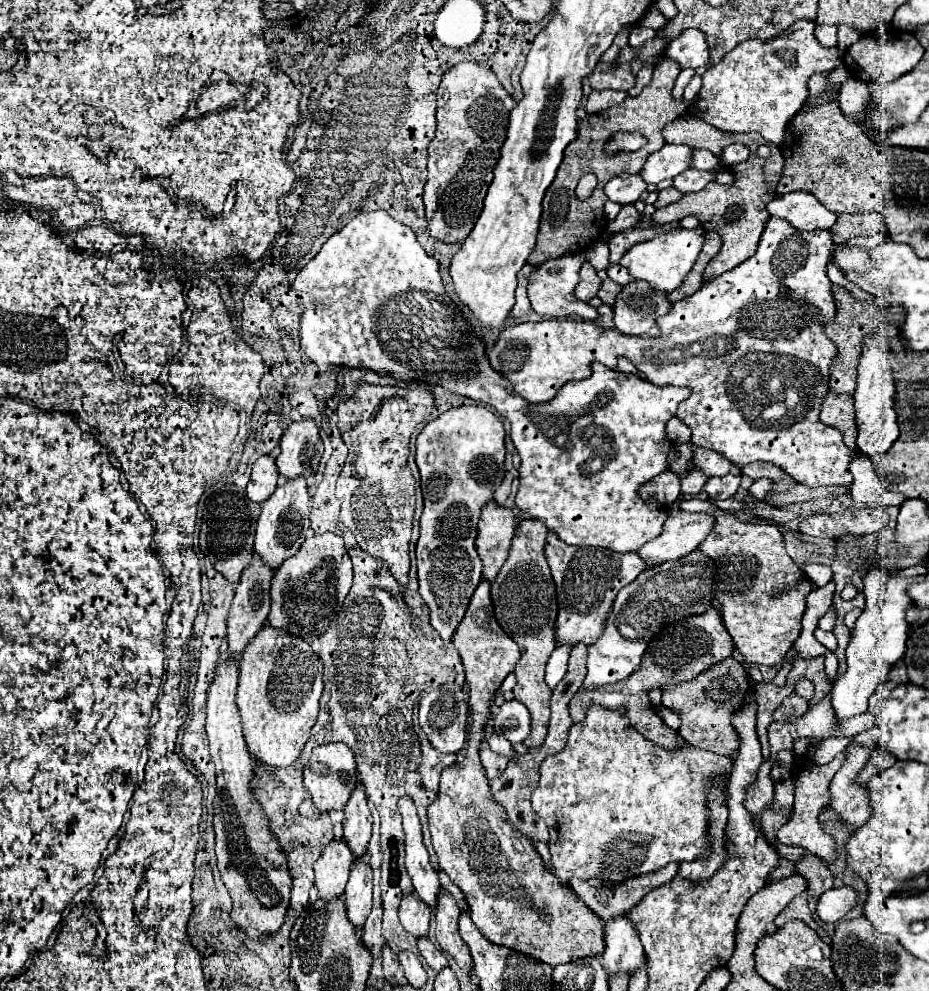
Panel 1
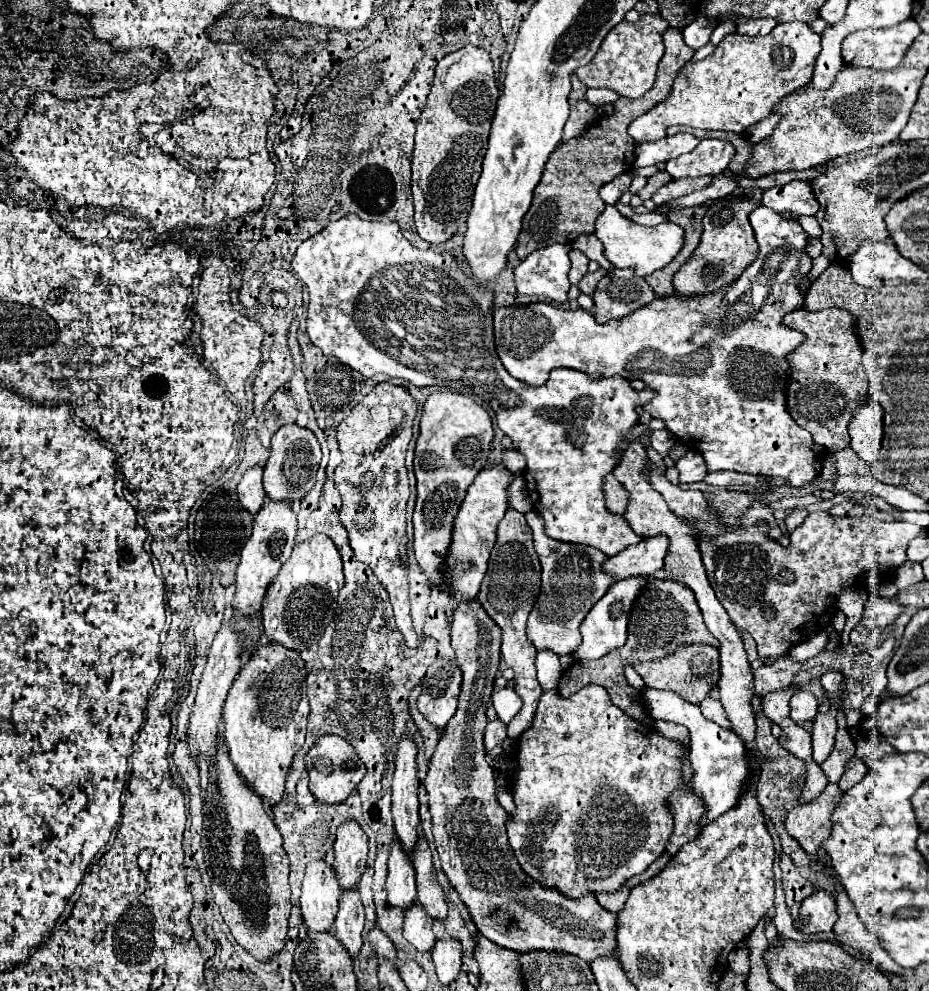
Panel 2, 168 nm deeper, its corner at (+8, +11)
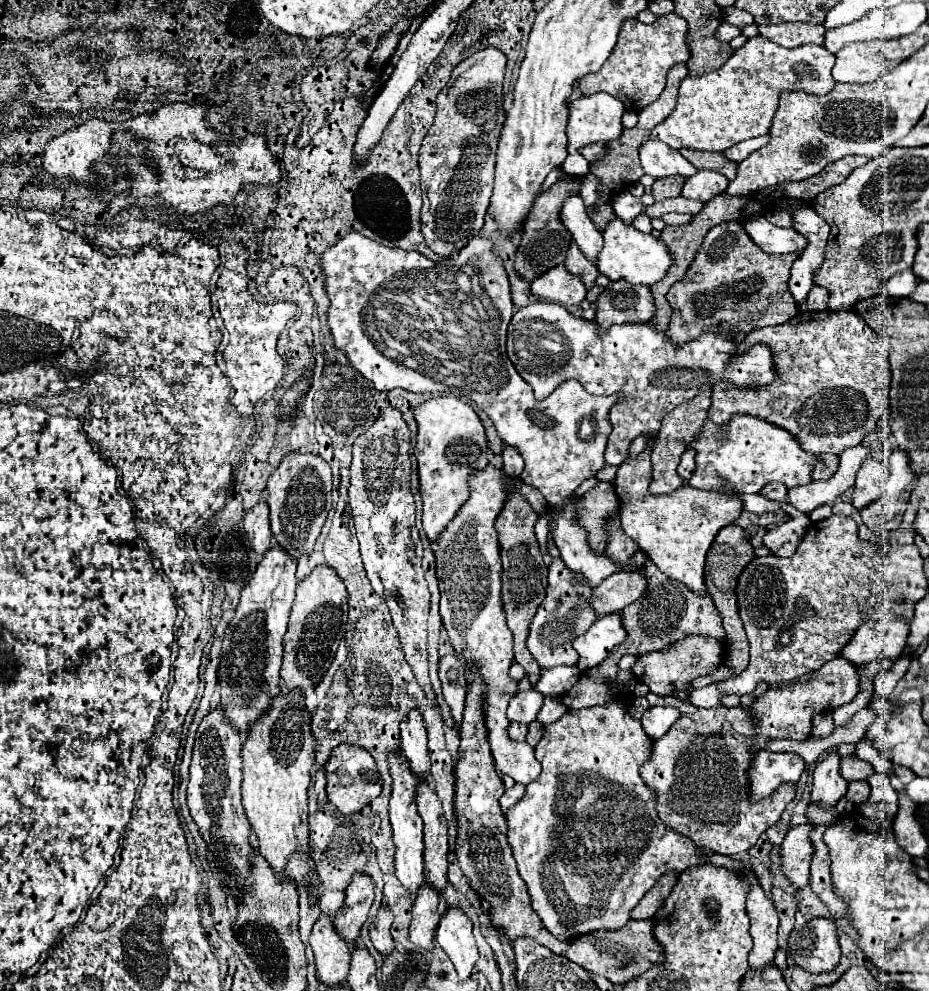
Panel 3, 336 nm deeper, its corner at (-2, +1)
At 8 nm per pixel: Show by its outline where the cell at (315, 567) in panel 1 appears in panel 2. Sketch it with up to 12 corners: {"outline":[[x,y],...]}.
{"outline":[[328,536],[294,546],[266,592],[268,642],[302,652],[338,610]]}

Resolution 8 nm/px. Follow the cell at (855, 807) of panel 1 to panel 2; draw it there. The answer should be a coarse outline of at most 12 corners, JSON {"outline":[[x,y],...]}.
{"outline":[[838,784],[784,816],[786,832],[810,858],[832,830]]}

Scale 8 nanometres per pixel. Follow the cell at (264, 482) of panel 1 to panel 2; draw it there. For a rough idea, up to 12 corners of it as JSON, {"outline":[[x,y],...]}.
{"outline":[[250,468],[242,476],[236,492],[250,514],[262,508],[262,468]]}

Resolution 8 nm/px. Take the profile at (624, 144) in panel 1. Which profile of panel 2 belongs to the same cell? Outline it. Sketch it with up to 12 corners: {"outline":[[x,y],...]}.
{"outline":[[804,22],[728,34],[636,118],[636,142],[678,124],[742,134],[810,82]]}

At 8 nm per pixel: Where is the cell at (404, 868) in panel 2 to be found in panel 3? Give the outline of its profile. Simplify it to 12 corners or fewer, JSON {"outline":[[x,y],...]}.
{"outline":[[390,754],[396,876],[408,894],[424,886],[416,778]]}

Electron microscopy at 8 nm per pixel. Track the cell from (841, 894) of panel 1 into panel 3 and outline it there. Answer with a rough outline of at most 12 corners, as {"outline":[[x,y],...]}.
{"outline":[[812,918],[788,940],[794,962],[810,972],[840,960],[832,918]]}

